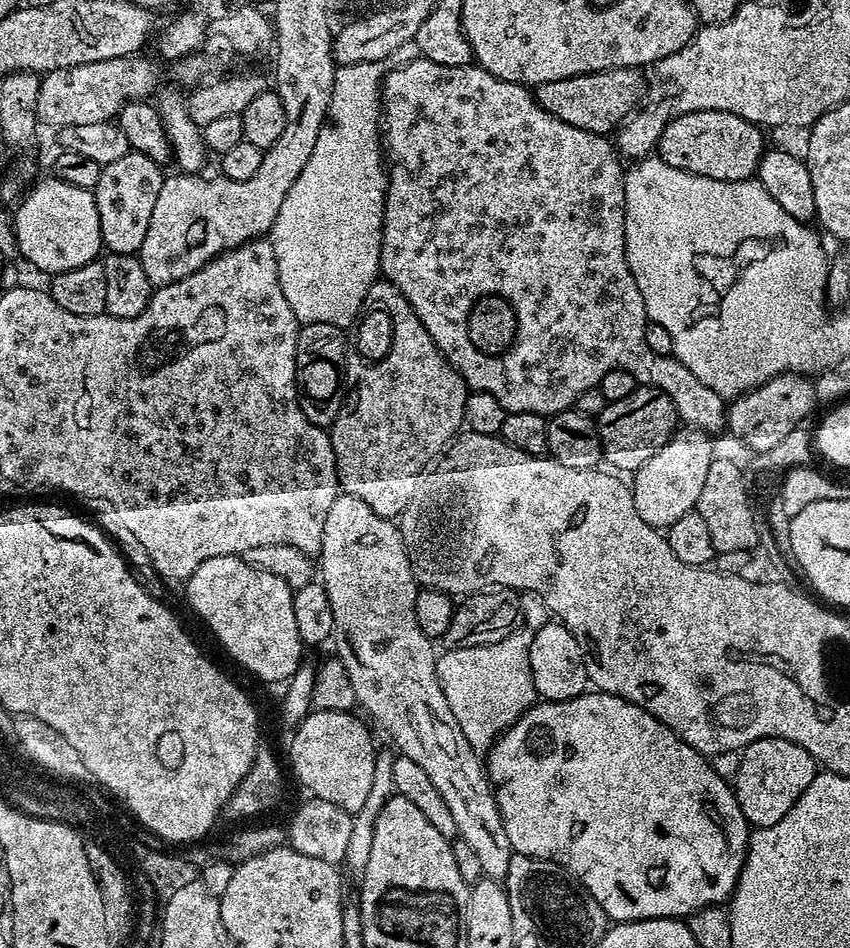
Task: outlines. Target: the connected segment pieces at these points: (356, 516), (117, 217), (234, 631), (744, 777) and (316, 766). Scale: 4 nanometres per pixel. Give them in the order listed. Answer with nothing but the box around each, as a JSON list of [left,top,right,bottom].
[[318,494,514,881],[94,150,166,254],[186,556,306,681],[734,737,818,829],[292,712,377,814]]

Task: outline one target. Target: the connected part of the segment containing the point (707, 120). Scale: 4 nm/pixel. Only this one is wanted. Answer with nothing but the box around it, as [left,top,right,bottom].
[656,110,766,180]

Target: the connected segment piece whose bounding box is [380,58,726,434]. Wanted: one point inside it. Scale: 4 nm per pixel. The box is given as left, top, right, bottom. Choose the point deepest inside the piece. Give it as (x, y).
(503, 226)

